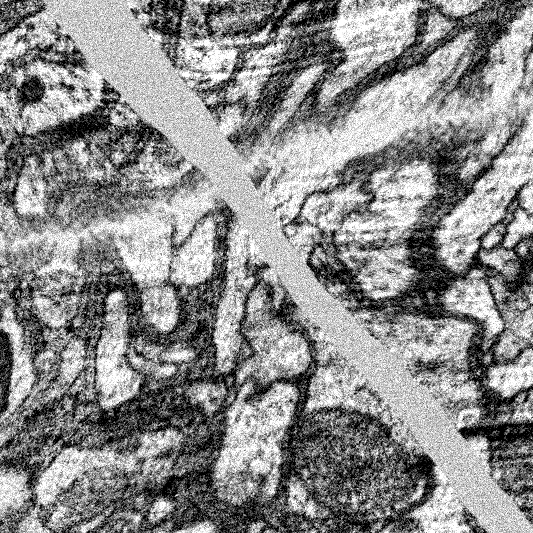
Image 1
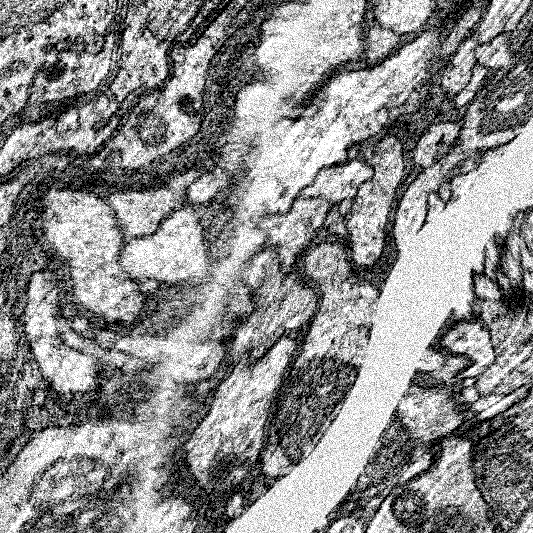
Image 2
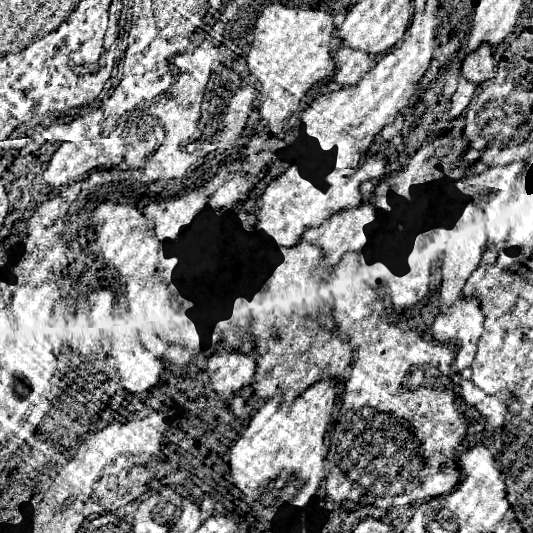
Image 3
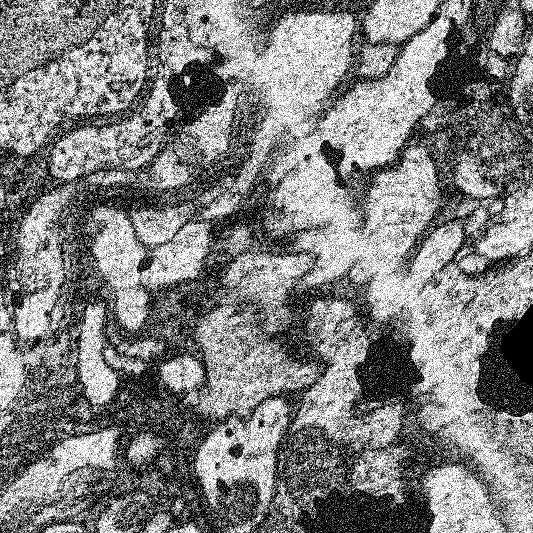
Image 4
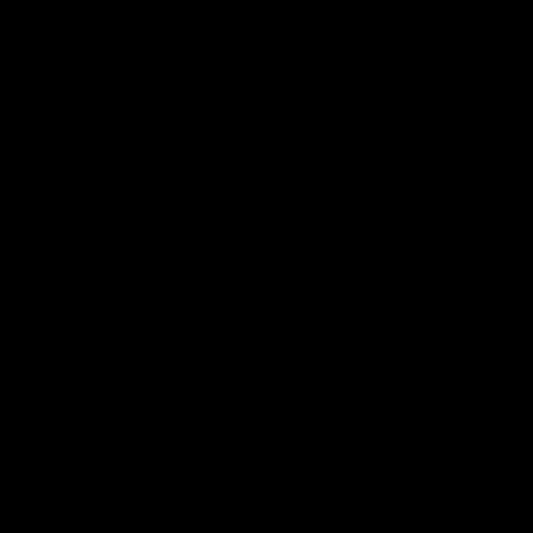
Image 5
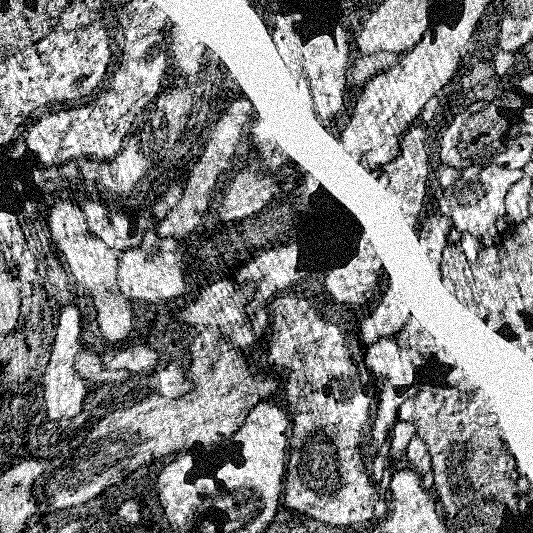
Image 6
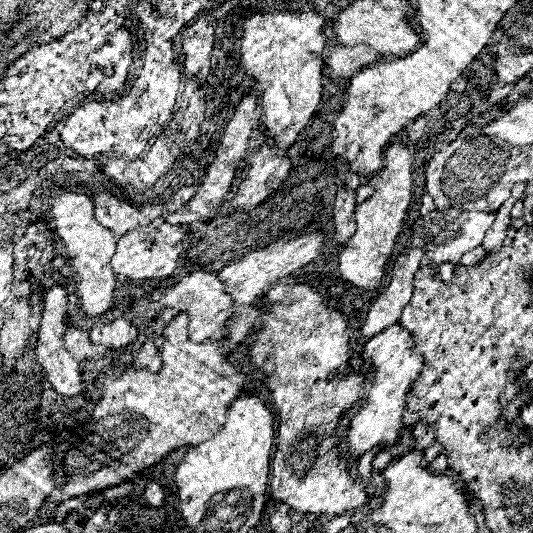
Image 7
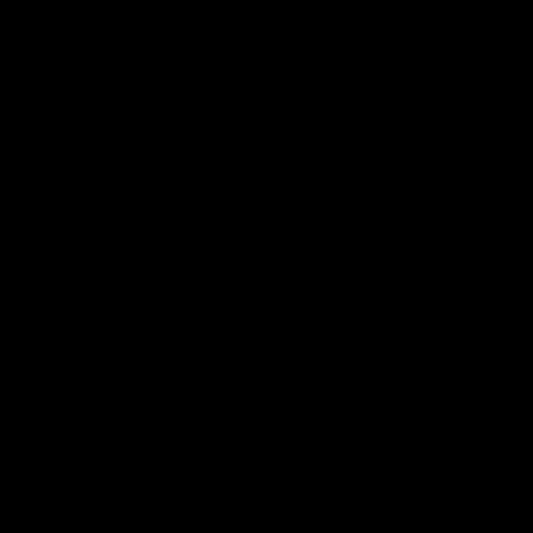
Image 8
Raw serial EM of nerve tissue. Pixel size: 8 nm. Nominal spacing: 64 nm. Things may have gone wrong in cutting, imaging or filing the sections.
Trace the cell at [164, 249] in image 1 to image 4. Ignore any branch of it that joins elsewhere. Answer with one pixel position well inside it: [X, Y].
[117, 257]

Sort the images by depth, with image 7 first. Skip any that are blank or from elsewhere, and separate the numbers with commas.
7, 6, 4, 3, 2, 1

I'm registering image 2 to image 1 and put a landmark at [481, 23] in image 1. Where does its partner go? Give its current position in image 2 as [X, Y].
[427, 41]

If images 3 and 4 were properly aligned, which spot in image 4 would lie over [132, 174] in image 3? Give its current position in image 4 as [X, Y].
[133, 177]

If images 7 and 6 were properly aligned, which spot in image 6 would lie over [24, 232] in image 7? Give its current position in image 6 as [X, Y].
[15, 251]

